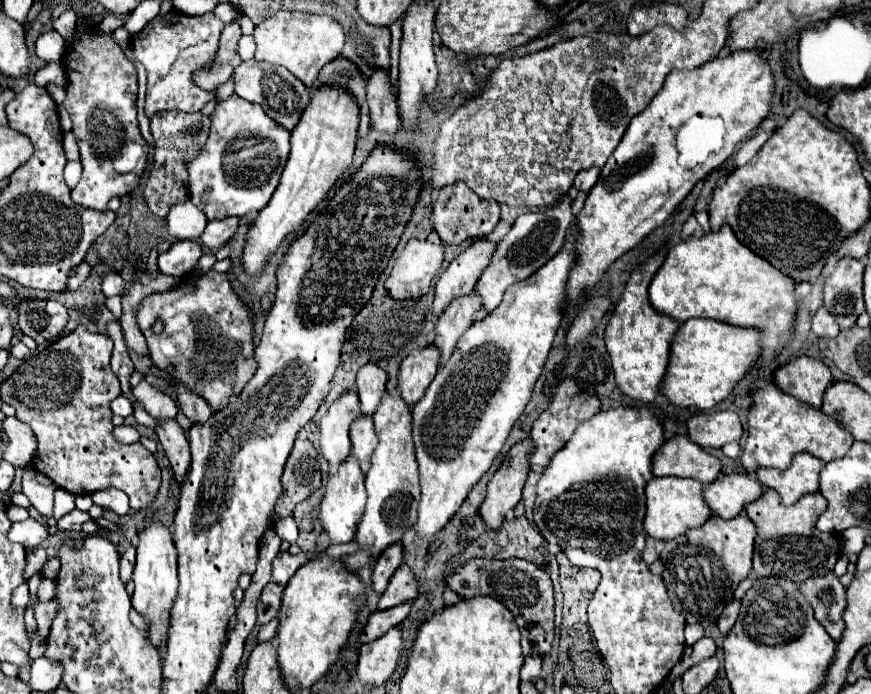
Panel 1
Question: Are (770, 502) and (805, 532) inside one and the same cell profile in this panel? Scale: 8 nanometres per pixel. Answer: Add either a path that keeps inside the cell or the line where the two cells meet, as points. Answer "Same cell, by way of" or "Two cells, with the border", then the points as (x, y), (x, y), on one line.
Same cell, by way of (788, 520)

